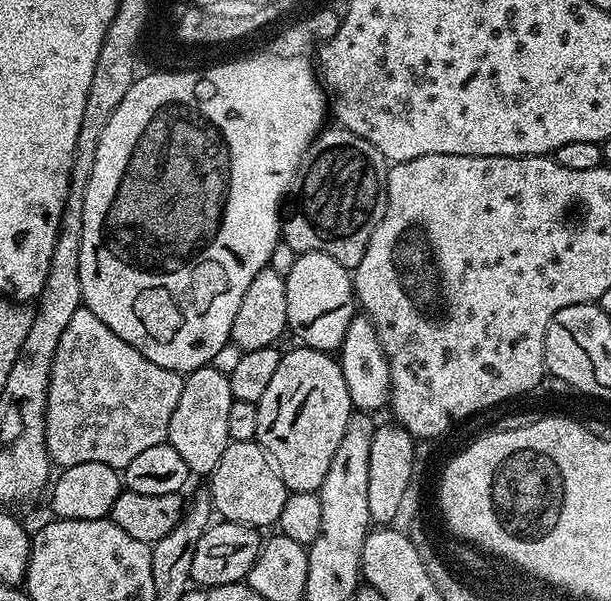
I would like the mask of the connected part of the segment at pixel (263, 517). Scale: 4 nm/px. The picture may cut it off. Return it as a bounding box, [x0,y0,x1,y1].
[209,441,289,530]

